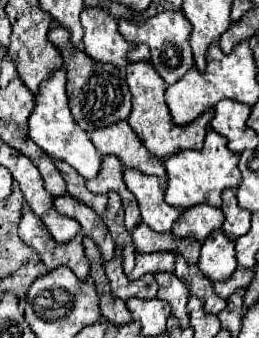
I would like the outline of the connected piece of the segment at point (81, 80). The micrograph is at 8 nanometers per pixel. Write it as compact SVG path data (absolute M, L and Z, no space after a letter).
M62 26L50 30L48 40L60 50L64 58L64 68L68 74L68 104L76 124L84 132L94 132L96 128L104 128L120 120L126 120L130 114L130 92L126 84L126 72L114 68L112 64L92 62L82 50L72 46L68 30Z

